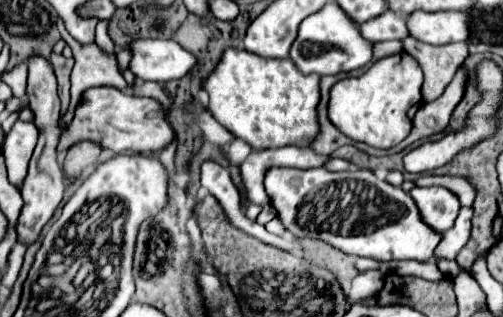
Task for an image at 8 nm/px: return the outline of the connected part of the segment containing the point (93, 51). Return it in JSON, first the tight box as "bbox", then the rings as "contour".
{"bbox":[56,18,134,127],"contour":[[[61,18],[56,22],[58,30],[67,45],[72,48],[72,53],[76,64],[72,70],[72,98],[70,98],[70,108],[64,116],[59,119],[59,127],[68,126],[74,118],[74,112],[80,102],[80,94],[84,94],[84,88],[90,86],[102,86],[110,84],[116,86],[124,92],[134,92],[132,86],[124,82],[118,70],[116,54],[106,54],[102,48],[94,42],[90,46],[82,46],[68,34]]]}

